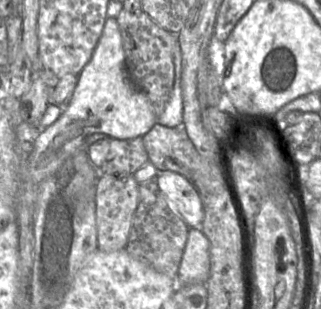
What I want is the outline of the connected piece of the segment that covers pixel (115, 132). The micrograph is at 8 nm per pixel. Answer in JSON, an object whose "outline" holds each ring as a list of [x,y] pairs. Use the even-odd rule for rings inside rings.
{"outline":[[[107,18],[91,59],[78,75],[78,84],[71,101],[62,107],[64,107],[64,110],[61,116],[53,124],[41,130],[33,151],[28,156],[24,156],[29,176],[38,186],[46,178],[54,174],[66,160],[74,156],[79,150],[86,149],[88,136],[102,133],[108,138],[134,139],[143,137],[157,122],[149,99],[133,85],[129,77],[122,36],[116,18]]]}

